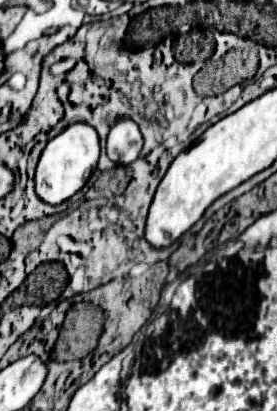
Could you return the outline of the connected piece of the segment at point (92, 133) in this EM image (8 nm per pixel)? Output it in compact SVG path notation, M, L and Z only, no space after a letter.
M76 122L76 124L68 126L64 132L60 132L58 136L54 136L48 142L48 146L44 148L44 152L38 160L36 174L34 174L36 196L52 206L62 204L64 200L74 196L86 184L90 174L94 172L94 168L98 164L98 154L100 154L100 140L98 140L96 130L90 124Z

